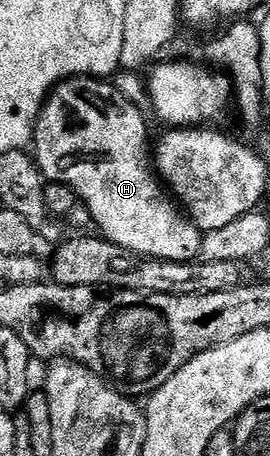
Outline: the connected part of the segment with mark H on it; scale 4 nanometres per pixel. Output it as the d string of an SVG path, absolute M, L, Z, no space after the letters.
M76 77L74 79L65 79L56 86L55 90L47 97L43 110L39 112L39 120L35 123L35 151L33 158L39 165L39 171L42 173L47 183L64 183L74 189L78 202L87 206L87 211L91 214L93 222L99 226L98 234L111 243L121 245L138 255L148 255L154 259L164 259L165 261L181 261L189 263L200 258L203 249L204 232L199 230L197 224L181 210L180 204L165 190L164 184L158 174L153 170L153 147L147 144L147 119L139 112L139 107L131 99L126 99L117 88L111 84L111 81L104 81L99 77Z

